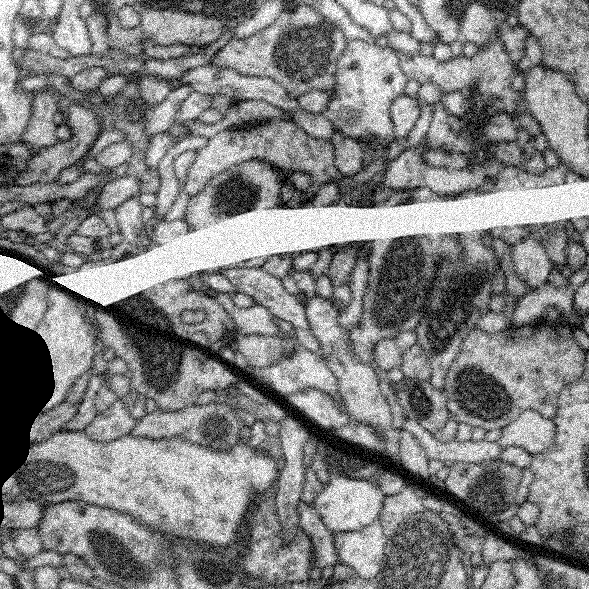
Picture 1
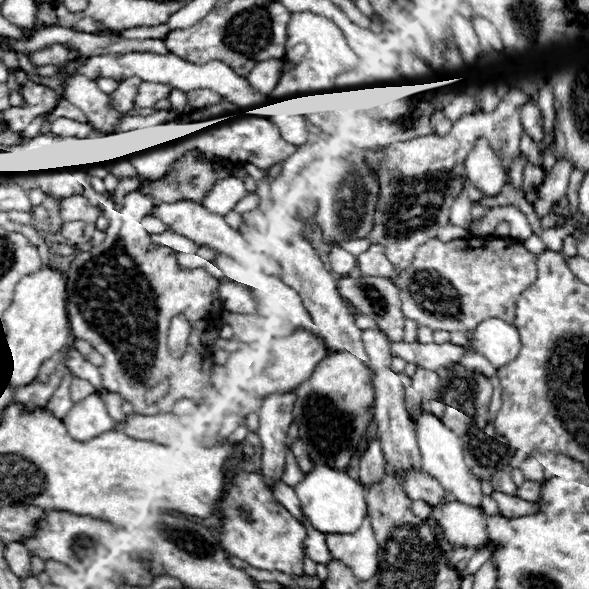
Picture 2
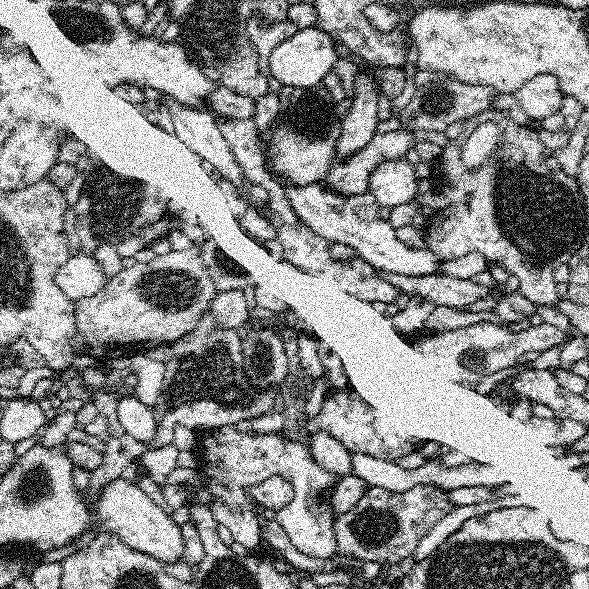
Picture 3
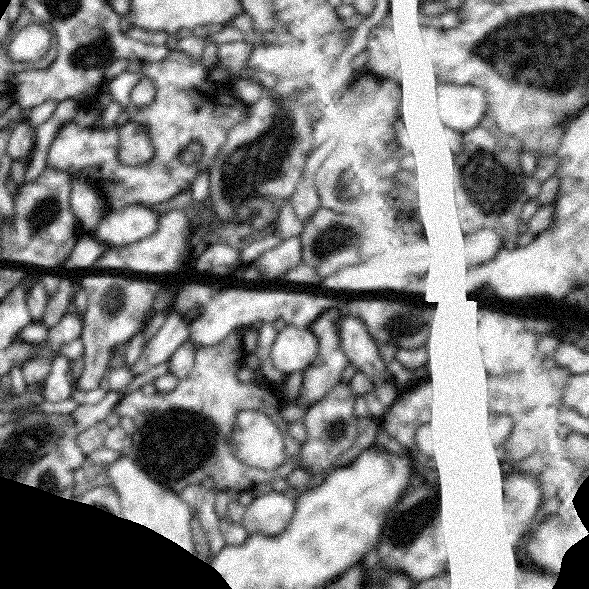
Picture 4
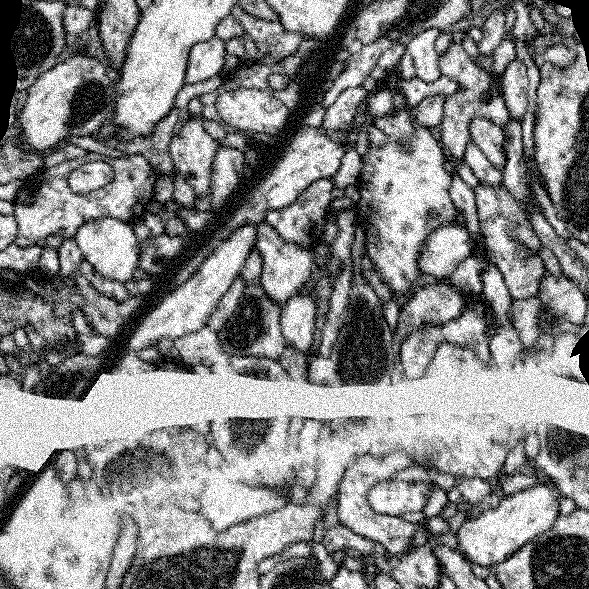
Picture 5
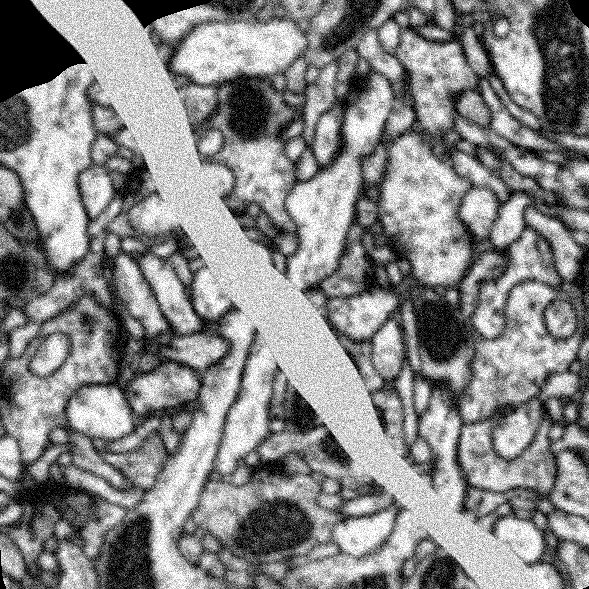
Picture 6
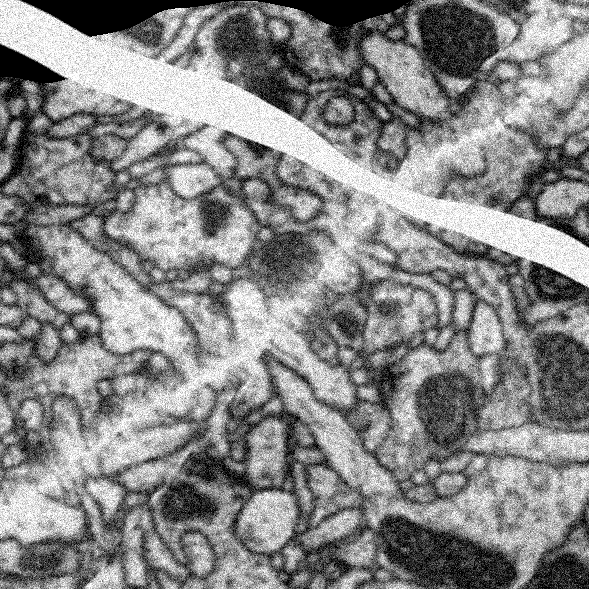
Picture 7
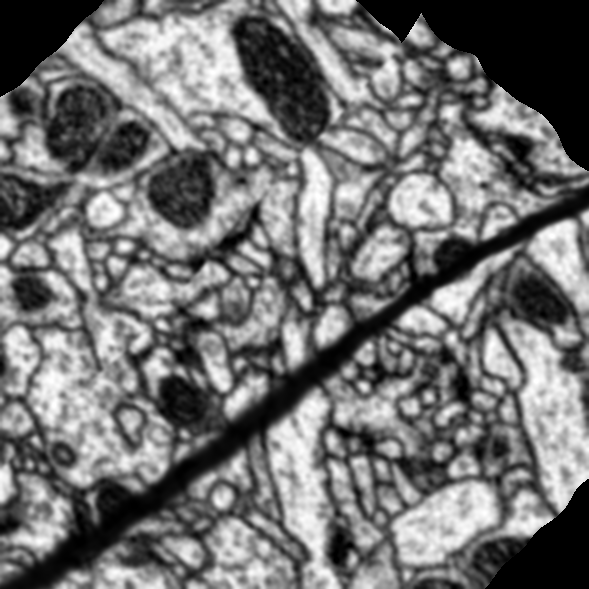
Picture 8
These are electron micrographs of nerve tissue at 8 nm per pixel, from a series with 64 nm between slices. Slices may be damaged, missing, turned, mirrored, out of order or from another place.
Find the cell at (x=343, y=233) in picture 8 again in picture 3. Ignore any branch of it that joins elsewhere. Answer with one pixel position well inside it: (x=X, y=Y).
(x=222, y=101)

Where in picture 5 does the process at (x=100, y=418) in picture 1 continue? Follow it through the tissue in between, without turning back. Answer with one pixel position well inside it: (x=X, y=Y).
(x=205, y=60)

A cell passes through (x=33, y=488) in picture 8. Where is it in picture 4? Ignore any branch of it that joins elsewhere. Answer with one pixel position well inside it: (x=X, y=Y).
(x=88, y=30)

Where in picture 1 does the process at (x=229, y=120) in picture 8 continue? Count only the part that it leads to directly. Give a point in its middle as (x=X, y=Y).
(x=531, y=535)

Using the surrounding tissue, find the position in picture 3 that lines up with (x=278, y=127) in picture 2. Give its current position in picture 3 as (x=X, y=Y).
(x=331, y=444)

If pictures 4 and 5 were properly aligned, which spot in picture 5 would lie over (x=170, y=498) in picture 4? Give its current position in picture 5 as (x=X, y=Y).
(x=306, y=30)

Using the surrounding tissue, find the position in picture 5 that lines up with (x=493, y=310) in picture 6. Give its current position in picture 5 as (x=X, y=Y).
(x=421, y=349)

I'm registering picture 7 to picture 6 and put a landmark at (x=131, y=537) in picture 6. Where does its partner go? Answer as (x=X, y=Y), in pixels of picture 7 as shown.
(x=398, y=537)

